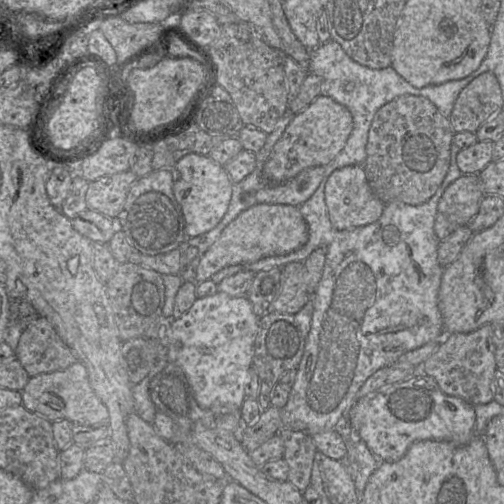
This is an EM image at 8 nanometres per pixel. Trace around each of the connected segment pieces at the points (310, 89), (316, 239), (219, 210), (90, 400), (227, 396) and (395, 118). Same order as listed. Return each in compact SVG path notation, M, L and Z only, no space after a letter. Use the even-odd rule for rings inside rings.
M308 73L299 93L289 100L288 112L294 115L264 165L267 184L283 184L305 169L325 167L344 148L353 129L353 117L344 105L322 94L322 83L322 77Z
M324 177L323 182L314 192L314 194L306 202L299 206L299 210L308 227L308 240L305 245L286 255L265 257L251 264L232 265L225 267L212 276L211 279L213 280L213 282L218 285L224 278L232 276L240 271L251 271L255 273L263 270L270 270L275 265L286 265L287 263L293 261L301 262L301 260L307 259L314 250L320 247L325 247L327 252L327 247L329 246L329 244L331 244L331 232L333 232L333 225L331 224L331 221L329 219L329 214L325 203L325 182L326 180Z
M193 153L183 156L175 170L173 193L183 211L186 235L195 237L212 230L226 214L232 197L233 182L226 170L209 156Z
M77 361L68 368L30 377L21 391L22 406L51 422L68 420L73 424L95 425L108 422L109 411L93 391L86 367Z
M218 291L216 294L211 296L197 298L185 314L177 319L172 319L171 343L167 359L182 369L196 401L202 408L211 409L212 407L224 407L224 405L233 405L238 408L241 407L244 400L247 398L245 395L245 386L250 381L251 377L251 364L258 330L259 317L257 317L253 312L251 302L248 300L247 296L232 297L221 291Z
M403 95L383 105L374 115L372 120L368 140L366 145L366 159L362 165L367 181L375 195L384 203L403 202L409 205L421 205L427 202L438 190L442 184L450 165L450 151L455 132L451 126L449 118L444 117L437 107L427 98L422 96Z

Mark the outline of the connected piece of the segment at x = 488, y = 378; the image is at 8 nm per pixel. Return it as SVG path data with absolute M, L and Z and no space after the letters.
M487 324L469 333L445 334L437 349L422 365L426 375L432 377L445 394L473 405L487 404L494 400L492 382L498 370L495 350Z

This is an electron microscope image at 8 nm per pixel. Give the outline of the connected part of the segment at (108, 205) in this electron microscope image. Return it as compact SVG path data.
M128 170L89 182L85 196L88 210L116 220L122 212L131 186L137 179L138 176Z

